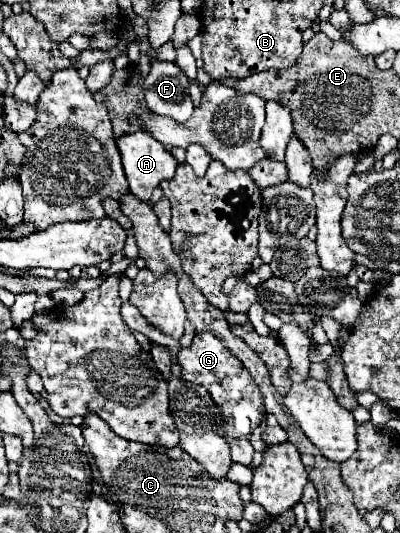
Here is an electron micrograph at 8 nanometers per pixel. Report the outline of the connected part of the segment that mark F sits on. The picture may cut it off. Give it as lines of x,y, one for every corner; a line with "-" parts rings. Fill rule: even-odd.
153,59
149,75
145,77
147,107
157,115
183,123
193,113
193,101
187,87
189,79
175,63

